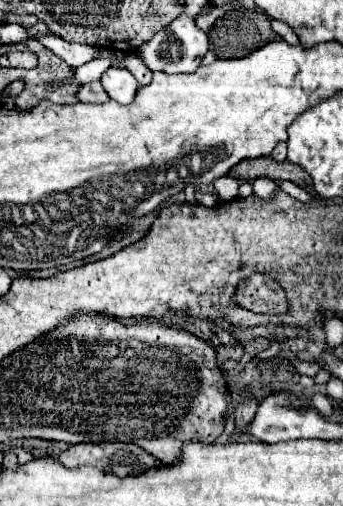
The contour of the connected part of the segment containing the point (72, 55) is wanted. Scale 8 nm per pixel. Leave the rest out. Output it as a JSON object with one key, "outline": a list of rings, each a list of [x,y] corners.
{"outline":[[[40,33],[36,37],[44,47],[54,51],[58,57],[62,57],[70,67],[80,67],[86,61],[96,57],[98,47],[90,47],[86,44],[66,43],[64,39],[56,37],[54,33]]]}

